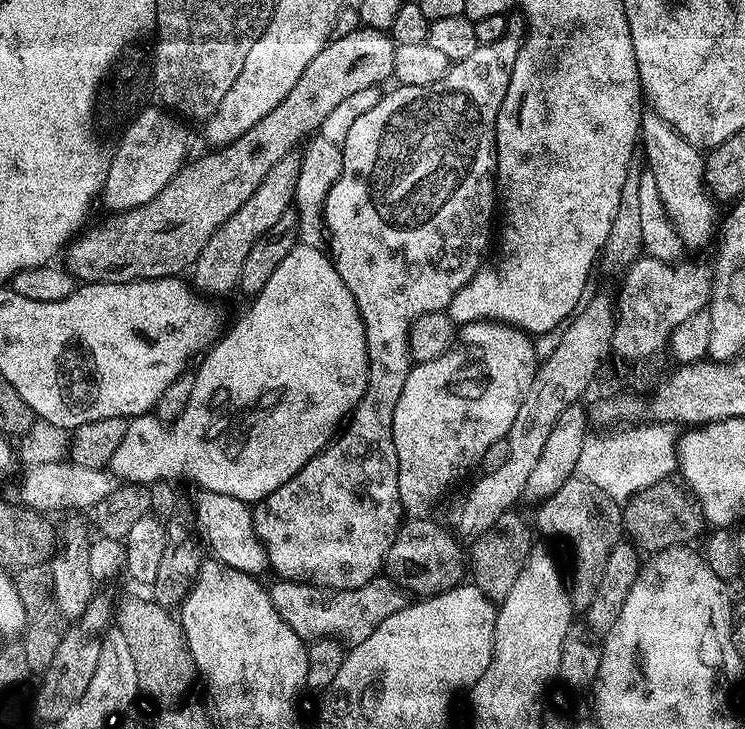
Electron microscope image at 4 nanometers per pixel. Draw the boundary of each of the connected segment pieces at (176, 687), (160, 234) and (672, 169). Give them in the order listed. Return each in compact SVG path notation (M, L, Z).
M152 598L128 600L121 610L119 607L118 630L123 634L126 646L130 646L140 692L157 700L160 706L179 705L185 699L183 696L187 694L192 679L195 681L198 676L179 619Z
M356 26L353 32L339 36L329 40L318 58L314 58L314 62L302 70L302 78L298 78L294 90L290 90L290 94L286 94L286 98L282 98L282 102L278 102L278 106L274 106L274 110L270 110L262 122L254 122L246 134L234 142L217 147L209 156L200 156L194 162L185 163L173 180L148 204L113 217L114 220L108 224L86 233L76 245L73 243L67 249L66 267L77 281L89 284L129 284L135 280L157 280L187 273L195 265L198 254L202 254L202 246L210 242L212 235L235 212L242 210L246 198L250 198L254 190L262 186L266 174L270 174L270 170L274 170L282 158L290 155L296 143L299 145L307 141L323 129L330 110L334 110L338 102L350 98L350 94L358 94L358 90L370 90L383 85L383 80L393 79L396 44L388 32Z
M655 114L642 116L640 140L642 141L642 156L644 152L645 158L648 159L647 169L654 174L655 181L658 182L658 192L662 194L662 202L666 206L668 217L674 222L684 245L702 244L711 234L713 237L718 228L718 216L716 220L716 212L712 209L714 201L704 186L704 156L701 149L686 142L686 138L682 138L662 117Z

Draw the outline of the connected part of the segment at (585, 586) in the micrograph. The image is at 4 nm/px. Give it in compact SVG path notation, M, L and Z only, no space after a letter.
M574 474L562 486L544 496L539 501L540 509L536 512L535 527L545 532L548 536L565 536L572 543L572 556L576 561L572 564L572 580L570 576L570 595L573 609L587 610L590 602L594 602L594 594L598 594L598 582L602 582L602 570L606 570L606 558L610 558L610 550L615 544L621 543L624 531L624 517L622 508L617 501L612 500L594 482L583 480Z

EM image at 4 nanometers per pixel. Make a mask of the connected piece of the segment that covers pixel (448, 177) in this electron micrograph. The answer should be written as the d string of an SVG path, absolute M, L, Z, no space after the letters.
M509 30L498 42L486 44L474 50L470 58L455 61L438 82L423 88L422 86L406 86L401 84L393 87L393 92L385 91L380 100L362 118L357 118L354 126L346 134L342 145L344 161L342 174L338 182L326 194L324 203L324 226L326 229L326 248L332 258L332 265L338 270L338 278L350 290L354 302L360 311L366 334L368 347L368 385L364 397L352 411L346 427L333 439L327 448L323 448L290 482L278 486L266 499L255 505L252 521L256 524L256 532L264 541L265 549L273 565L278 566L277 575L285 580L298 580L301 584L313 584L316 588L357 588L366 586L371 580L377 579L385 571L388 552L396 541L402 517L405 515L399 500L399 464L398 454L395 453L394 444L394 408L402 398L402 388L406 386L408 373L414 367L412 354L409 351L409 336L412 325L426 312L443 312L448 304L460 290L481 271L480 256L488 252L488 243L493 243L494 228L492 232L492 211L498 208L498 189L496 187L496 119L498 110L502 106L502 98L506 98L506 86L510 82L510 74L514 66L515 56L521 48L521 37L515 36L515 31Z

